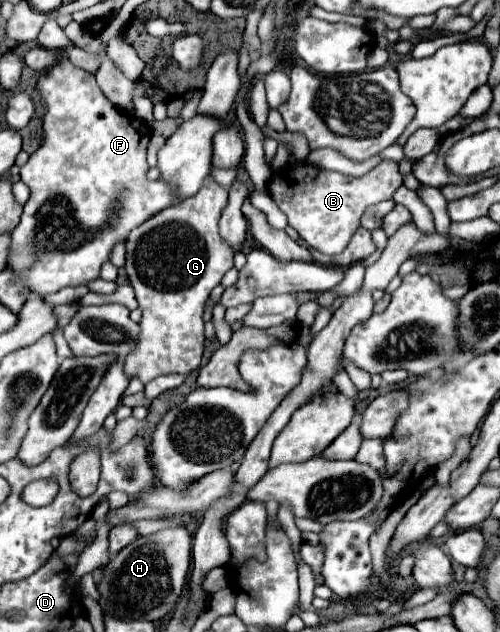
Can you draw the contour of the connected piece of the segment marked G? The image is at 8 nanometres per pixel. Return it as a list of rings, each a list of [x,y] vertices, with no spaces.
[[[209,175],[197,195],[181,201],[179,205],[173,205],[155,213],[153,217],[149,217],[149,221],[141,223],[129,233],[125,241],[127,245],[125,271],[135,289],[139,309],[143,311],[143,319],[139,323],[141,333],[139,333],[137,345],[125,357],[125,375],[129,379],[137,377],[141,383],[149,383],[151,379],[159,375],[169,375],[169,373],[187,375],[201,365],[203,343],[205,343],[203,305],[209,293],[213,291],[213,287],[219,285],[223,275],[233,267],[233,255],[235,255],[233,247],[221,239],[219,227],[217,227],[225,201],[227,201],[227,189],[217,185],[213,181],[213,175]]]

